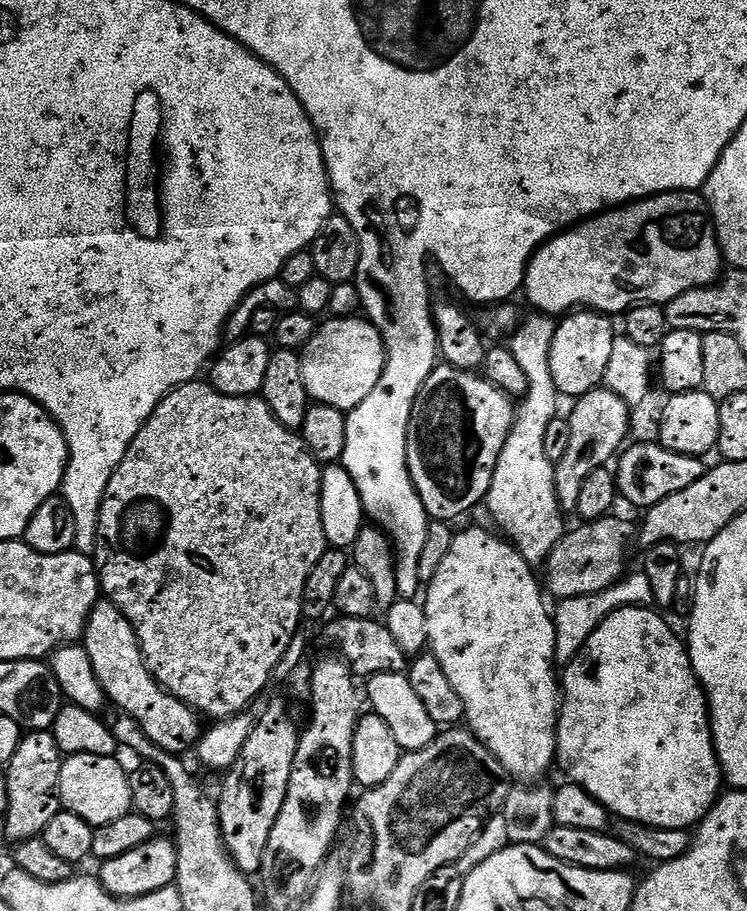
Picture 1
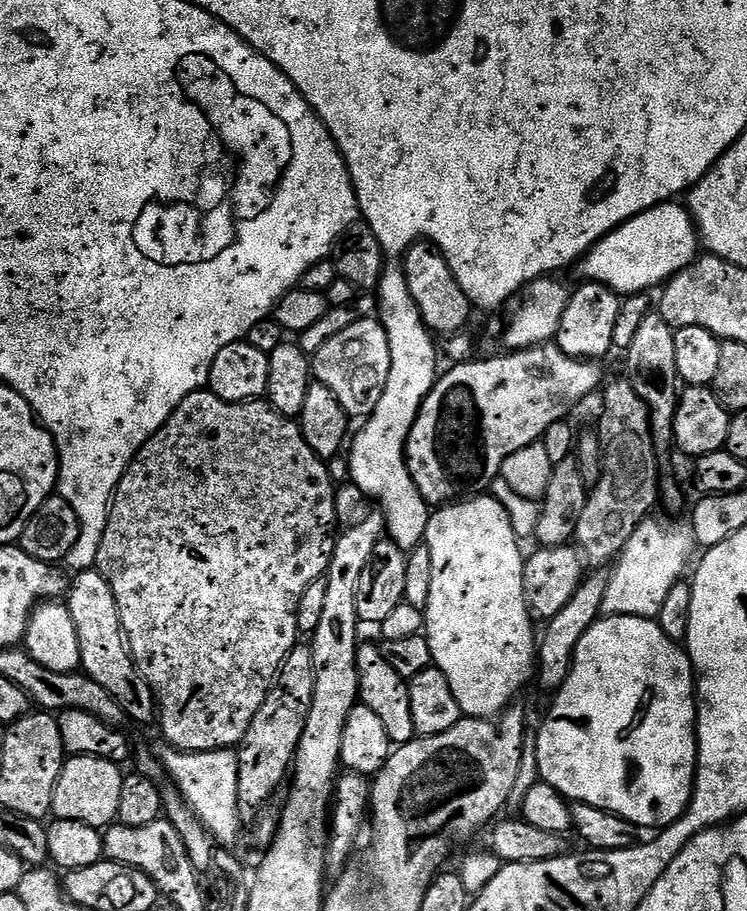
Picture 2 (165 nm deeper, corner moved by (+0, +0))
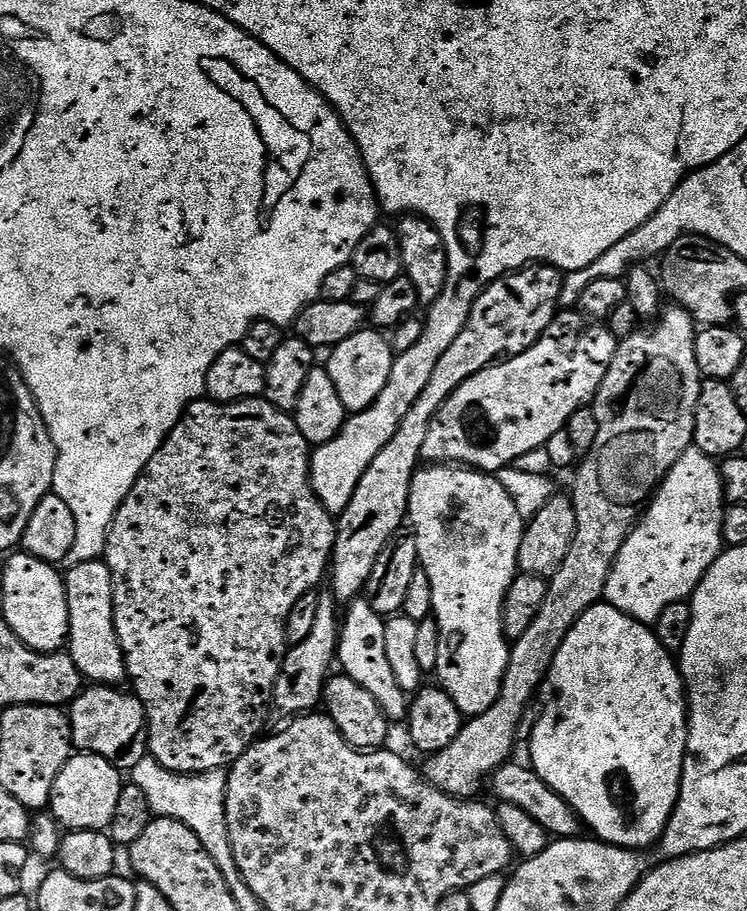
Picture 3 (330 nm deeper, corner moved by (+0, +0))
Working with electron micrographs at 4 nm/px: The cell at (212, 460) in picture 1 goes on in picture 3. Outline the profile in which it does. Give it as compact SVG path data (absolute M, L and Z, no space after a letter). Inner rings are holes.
M201 398L189 404L182 414L182 418L174 426L174 430L164 439L160 449L150 458L150 462L144 467L144 473L137 478L130 494L122 502L118 514L112 523L112 529L108 532L108 545L103 554L103 559L112 571L112 585L114 586L114 622L116 623L116 633L120 649L124 651L124 665L128 667L128 680L130 681L131 691L144 704L144 709L148 715L148 751L158 763L166 766L166 770L171 772L183 772L185 774L195 774L198 772L215 772L227 769L234 761L244 753L248 747L265 731L264 711L270 708L272 691L276 685L276 679L280 673L280 667L284 661L286 651L286 641L284 639L284 627L288 621L290 610L294 610L294 602L302 598L302 594L313 591L317 587L316 583L320 579L325 579L326 573L330 568L332 551L336 545L336 526L337 521L333 513L324 509L324 503L316 497L316 491L312 489L312 457L310 446L306 438L302 438L302 430L298 430L295 415L278 410L267 398L257 398L255 400L239 400L233 404L218 404L211 398Z

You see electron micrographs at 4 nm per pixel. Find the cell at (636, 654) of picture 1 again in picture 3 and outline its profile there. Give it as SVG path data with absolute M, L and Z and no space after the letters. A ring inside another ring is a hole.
M601 602L583 612L576 619L576 625L566 634L566 638L552 663L550 684L551 680L553 690L560 693L552 701L548 700L545 703L541 720L534 726L530 739L530 746L532 746L530 767L532 771L537 772L576 811L583 827L587 831L589 828L592 831L589 833L595 839L602 840L605 844L614 844L617 848L648 850L651 844L653 847L659 841L670 822L672 812L676 809L676 803L680 797L684 755L688 745L688 701L684 678L680 674L673 653L664 649L662 642L658 642L655 631L649 625L630 618L625 612L619 612L613 604Z

